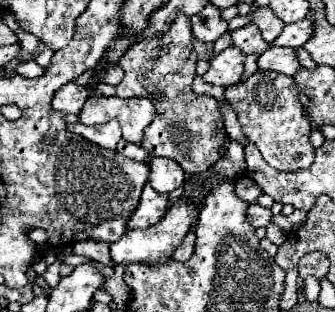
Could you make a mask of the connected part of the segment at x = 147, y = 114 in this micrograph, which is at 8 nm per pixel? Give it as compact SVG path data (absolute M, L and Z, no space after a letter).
M92 95L88 103L84 103L80 111L80 123L84 125L102 125L110 119L116 119L122 127L122 137L128 143L140 143L144 129L152 123L156 111L148 97L138 99L120 99L120 97L104 97Z

